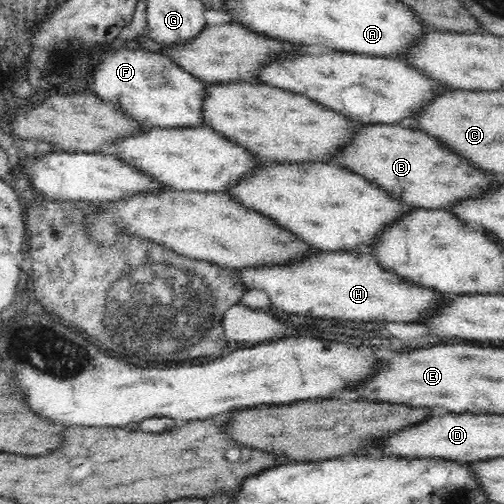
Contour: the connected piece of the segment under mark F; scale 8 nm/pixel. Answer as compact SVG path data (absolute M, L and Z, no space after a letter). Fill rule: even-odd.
M148 49L110 50L100 53L97 68L90 74L89 88L100 99L114 103L128 117L142 123L146 128L192 128L204 125L204 96L206 82L194 77L164 53Z

